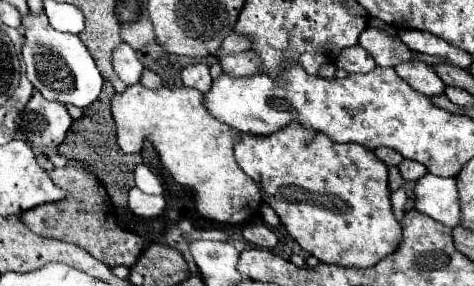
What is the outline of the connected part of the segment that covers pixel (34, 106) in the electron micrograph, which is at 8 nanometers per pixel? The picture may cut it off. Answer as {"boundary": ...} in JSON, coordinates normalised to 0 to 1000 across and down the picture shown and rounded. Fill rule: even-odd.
{"boundary":[[[70,322],[65,350],[40,392],[36,462],[74,517],[82,517],[116,580],[141,580],[146,559],[120,531],[154,413],[129,357],[103,357],[86,322]]]}

